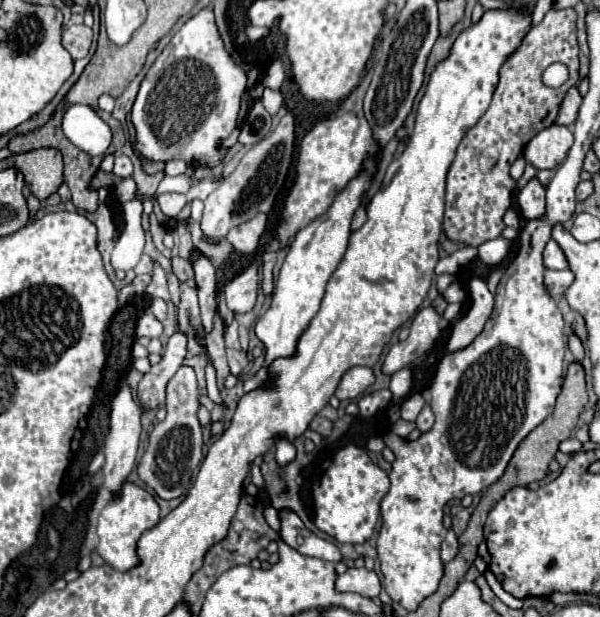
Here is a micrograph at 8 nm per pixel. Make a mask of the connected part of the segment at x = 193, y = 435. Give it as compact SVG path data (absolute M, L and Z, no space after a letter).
M181 367L175 377L167 385L167 417L165 421L157 423L149 435L149 445L137 465L137 473L141 481L153 489L153 493L165 501L181 497L189 483L193 471L199 467L203 459L203 437L201 437L201 425L197 421L197 379L191 367Z

